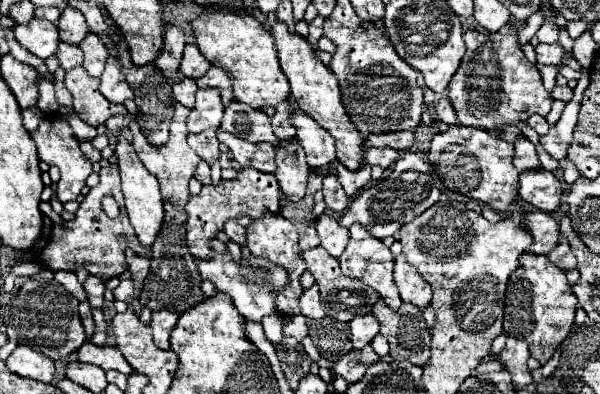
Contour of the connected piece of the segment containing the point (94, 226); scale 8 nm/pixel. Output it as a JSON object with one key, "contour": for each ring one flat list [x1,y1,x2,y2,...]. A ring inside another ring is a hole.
{"contour":[[108,165,108,167,100,169,100,183,88,191,88,195,80,203,80,209,76,211,74,221,52,223,52,233,50,233,48,245,40,251,38,263,44,269,48,267,50,271,72,271,72,273,76,273,78,269,84,267,88,273,106,281,106,279,118,277,126,271,126,259,124,259,126,249,132,249,134,253,148,257,148,259,152,255,150,249,138,241,138,237,134,235,134,227,128,221,128,213,124,209,124,197,122,197,122,189,120,189,118,165],[106,193,112,193,116,203,120,205,120,215,116,219,110,219,100,207,100,201]]}

